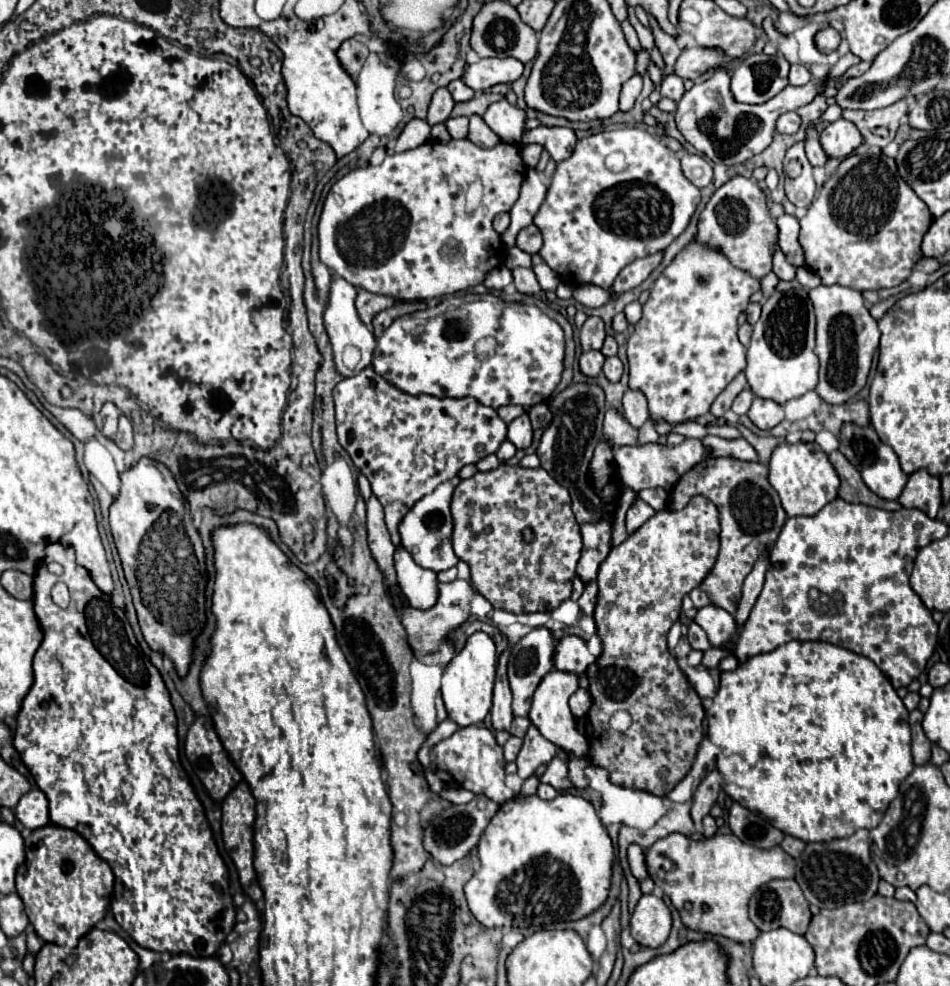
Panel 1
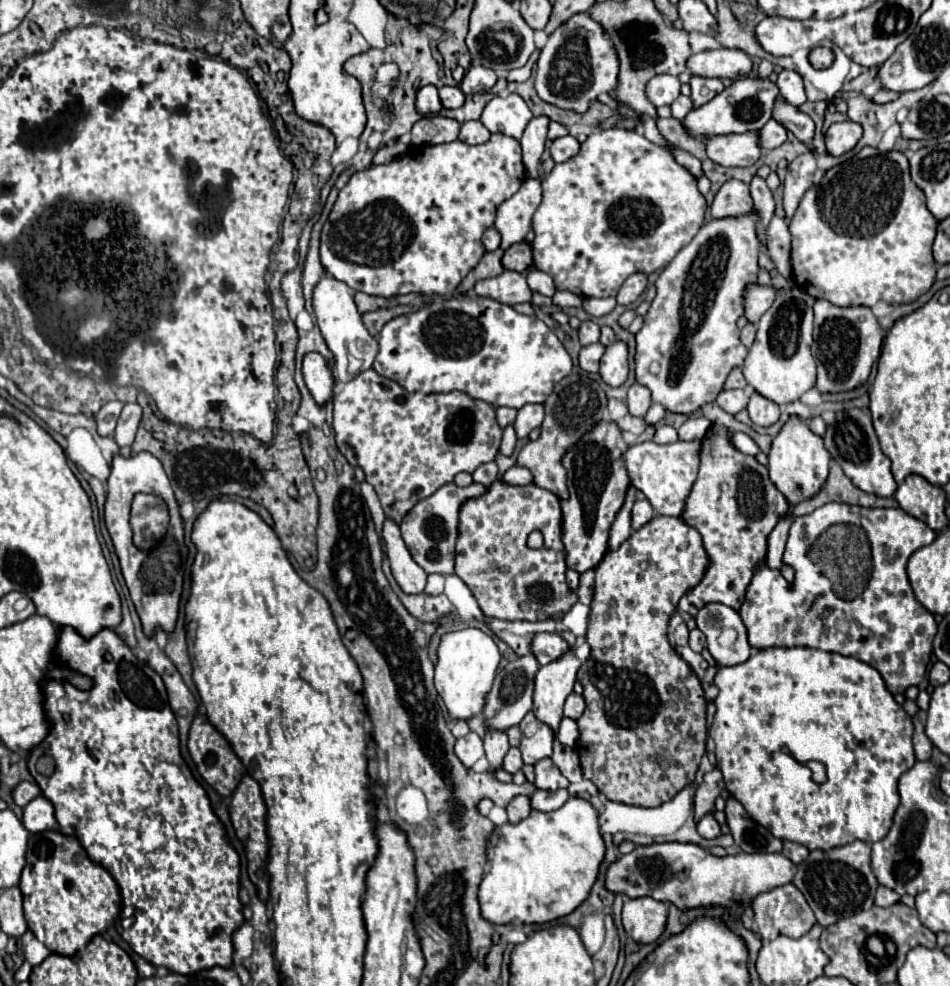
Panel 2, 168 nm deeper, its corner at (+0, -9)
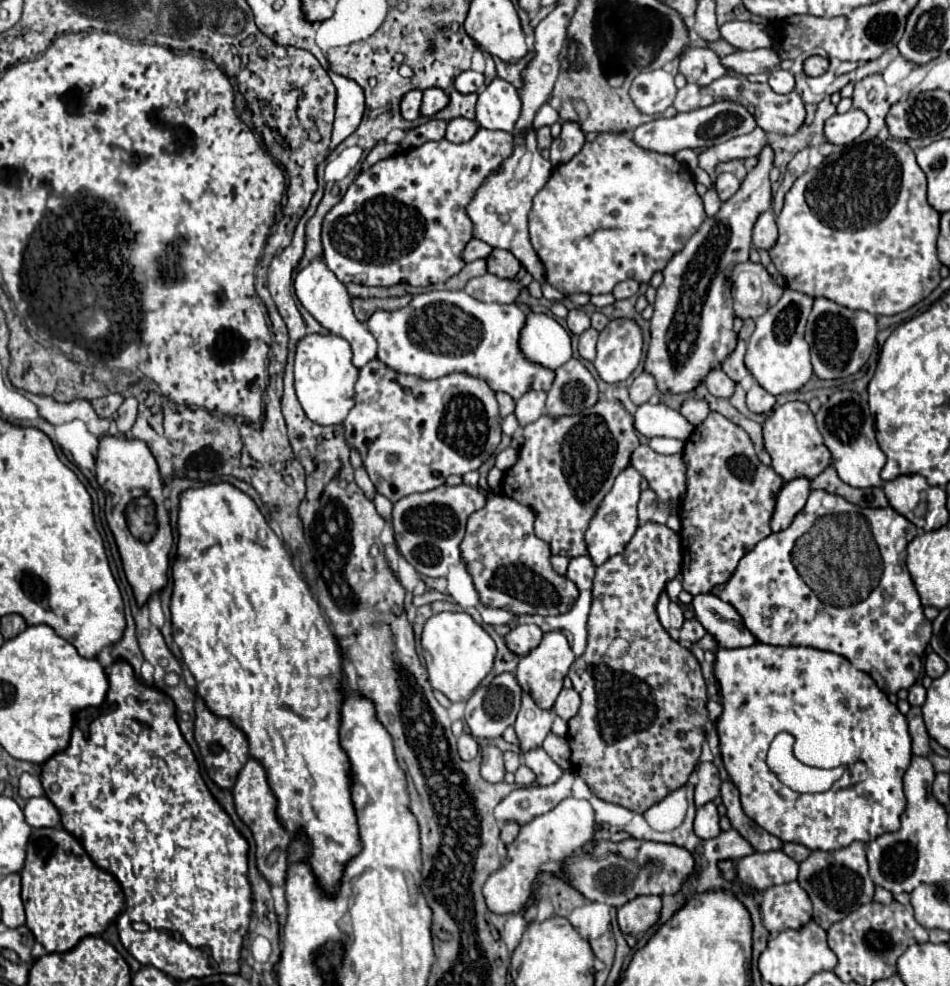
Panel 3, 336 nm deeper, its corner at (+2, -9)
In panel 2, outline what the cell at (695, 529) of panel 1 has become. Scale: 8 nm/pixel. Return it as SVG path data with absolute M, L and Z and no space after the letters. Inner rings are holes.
M659 515L633 531L617 551L607 551L603 561L595 567L593 601L587 625L591 655L581 663L577 673L587 703L585 713L577 719L577 753L583 777L589 779L609 801L657 807L693 783L701 757L705 755L707 701L699 677L669 645L667 625L679 599L701 581L707 563L701 535L679 517Z

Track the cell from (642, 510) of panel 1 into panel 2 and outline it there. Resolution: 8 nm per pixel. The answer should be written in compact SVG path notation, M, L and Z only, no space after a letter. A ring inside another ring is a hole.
M647 499L637 501L635 507L633 507L633 529L643 527L651 519L653 519L653 507L651 507L651 503L647 503Z

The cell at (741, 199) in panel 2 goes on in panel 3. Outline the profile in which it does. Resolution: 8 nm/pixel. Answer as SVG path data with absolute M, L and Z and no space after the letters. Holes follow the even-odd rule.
M721 173L721 175L717 177L715 185L717 185L717 193L719 193L721 203L725 203L727 199L731 199L731 197L739 191L741 181L739 181L733 173Z

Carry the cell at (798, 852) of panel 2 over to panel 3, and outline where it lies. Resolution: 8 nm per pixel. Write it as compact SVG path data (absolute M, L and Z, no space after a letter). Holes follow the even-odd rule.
M785 843L783 845L783 853L789 855L791 859L795 859L797 863L801 863L801 861L805 861L809 857L811 851L805 845L799 845L799 843Z

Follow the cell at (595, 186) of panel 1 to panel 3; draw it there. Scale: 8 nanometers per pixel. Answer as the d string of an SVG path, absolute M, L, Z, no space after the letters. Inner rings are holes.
M599 133L567 163L553 169L547 185L533 197L529 213L531 245L545 265L547 283L563 293L611 293L625 279L649 283L653 273L681 251L705 219L703 201L695 191L691 171L673 155L645 151L629 133Z

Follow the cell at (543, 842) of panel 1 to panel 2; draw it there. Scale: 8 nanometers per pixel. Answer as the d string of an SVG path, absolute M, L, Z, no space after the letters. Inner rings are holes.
M569 797L569 801L557 811L549 813L531 811L531 815L517 825L505 823L497 827L489 839L487 857L491 869L485 873L479 887L481 913L491 923L519 921L519 923L543 925L559 917L565 917L587 899L599 875L599 865L603 861L603 855L605 855L605 843L599 833L597 811L589 801L579 797Z

